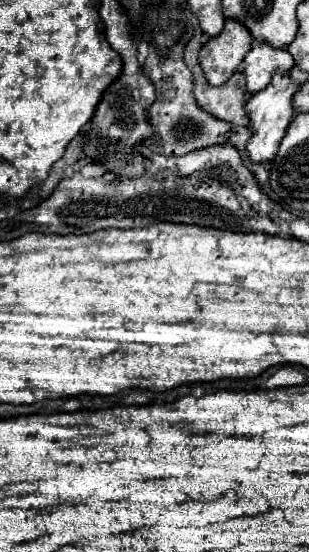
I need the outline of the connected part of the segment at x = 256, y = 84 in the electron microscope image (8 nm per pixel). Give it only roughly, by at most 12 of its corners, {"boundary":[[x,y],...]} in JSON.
{"boundary":[[253,40],[243,62],[247,92],[263,90],[275,70],[291,70],[287,48]]}

